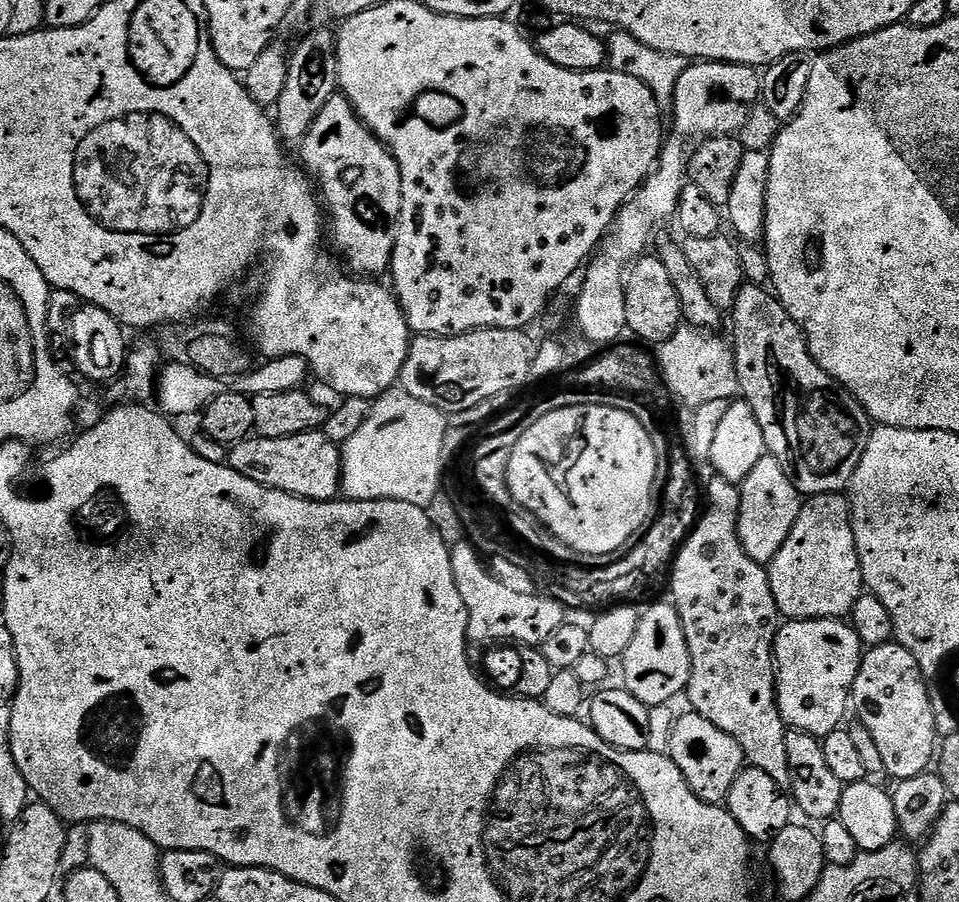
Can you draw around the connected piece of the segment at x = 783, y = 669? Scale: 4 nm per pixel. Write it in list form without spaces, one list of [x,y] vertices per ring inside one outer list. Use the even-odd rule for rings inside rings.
[[[790,620],[781,623],[776,633],[776,700],[785,725],[797,732],[809,732],[812,736],[829,736],[845,723],[844,715],[850,712],[854,678],[862,659],[862,645],[851,623],[839,620]]]

